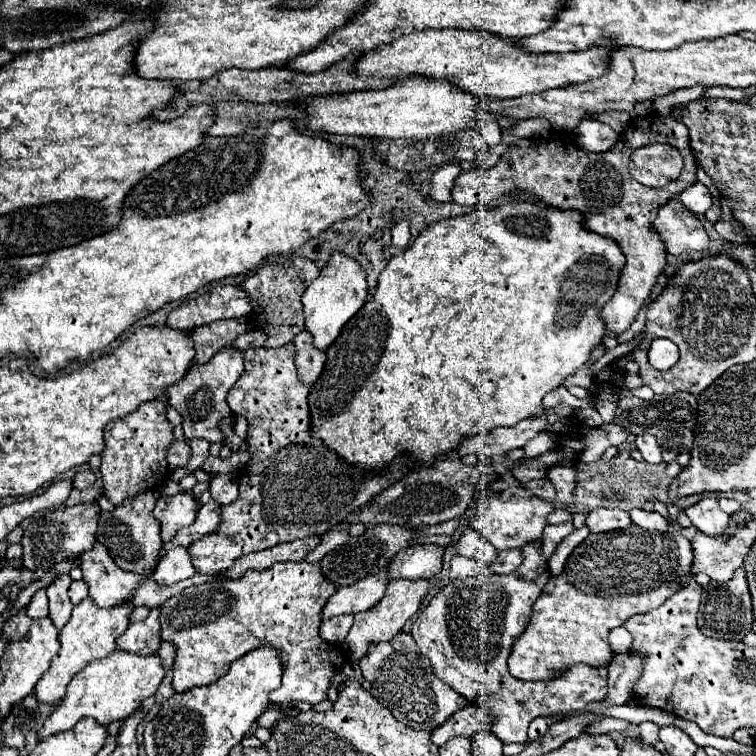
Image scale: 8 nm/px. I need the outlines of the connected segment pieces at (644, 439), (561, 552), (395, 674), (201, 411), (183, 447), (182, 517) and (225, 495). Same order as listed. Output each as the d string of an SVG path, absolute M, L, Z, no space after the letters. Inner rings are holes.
M640 434L636 436L636 448L642 452L644 460L648 464L662 464L662 454L660 454L660 446L656 442L656 436L652 434Z
M582 526L580 530L574 530L572 534L568 534L568 536L556 546L556 550L554 550L554 554L552 554L550 562L548 562L548 566L562 570L562 568L564 568L564 562L566 562L566 558L568 558L568 554L570 554L588 534L590 534L590 532L588 532L586 526Z
M406 632L396 634L390 642L372 646L368 654L360 660L360 668L362 676L372 682L372 696L380 704L390 708L396 720L414 730L432 732L442 726L454 712L470 706L464 696L458 696L458 692L454 692L448 684L440 682L434 676L428 658L418 652L414 638Z
M228 346L220 352L216 352L206 364L192 364L186 378L182 378L180 382L176 382L168 388L168 392L166 392L168 404L172 408L176 408L184 418L182 428L184 428L186 440L206 438L208 442L222 442L222 432L220 432L216 422L220 422L222 418L232 416L232 410L228 408L226 396L228 396L228 390L240 378L242 364L244 364L242 350L236 350L234 346Z
M174 442L168 448L170 468L184 468L188 462L190 462L190 446L186 442Z
M188 492L158 498L154 518L162 524L162 540L170 542L176 536L178 528L190 526L194 522L196 514L197 503Z
M230 472L230 474L216 474L212 478L210 492L212 492L214 500L220 502L220 504L230 504L230 500L236 500L236 496L238 496L236 474L234 472Z

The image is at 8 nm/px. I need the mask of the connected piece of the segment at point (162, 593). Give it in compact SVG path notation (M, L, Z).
M96 542L90 552L80 554L80 558L82 558L82 566L80 566L80 568L82 568L84 582L86 582L88 588L90 588L90 598L94 598L94 604L98 604L98 606L102 606L102 608L114 608L114 606L120 606L120 604L124 604L124 602L130 602L134 608L136 608L136 606L148 606L148 608L152 608L152 606L162 606L168 598L172 598L174 594L182 592L184 588L188 588L188 586L192 586L192 584L212 582L212 580L216 580L216 578L220 576L220 574L200 574L200 572L196 572L190 580L182 580L182 582L178 582L178 584L174 584L174 586L160 586L160 584L156 584L152 578L134 574L134 572L124 572L122 568L118 568L118 566L114 564L114 560L110 558L108 550L106 550L100 542Z

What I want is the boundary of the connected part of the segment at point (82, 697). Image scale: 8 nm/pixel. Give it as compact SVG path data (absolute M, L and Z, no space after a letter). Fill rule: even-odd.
M116 648L110 656L96 660L94 664L88 664L82 672L78 672L72 678L66 696L54 708L52 716L44 722L40 730L40 738L46 738L62 730L70 730L82 716L96 718L100 724L110 724L114 720L126 718L138 708L138 704L144 698L156 694L162 678L164 678L164 664L158 652L148 656L138 656L128 650Z

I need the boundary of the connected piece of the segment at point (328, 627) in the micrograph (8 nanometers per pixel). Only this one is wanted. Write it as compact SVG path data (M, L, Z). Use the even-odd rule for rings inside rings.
M342 614L336 618L326 618L320 624L320 636L326 642L344 642L344 638L348 636L352 626L352 614Z

